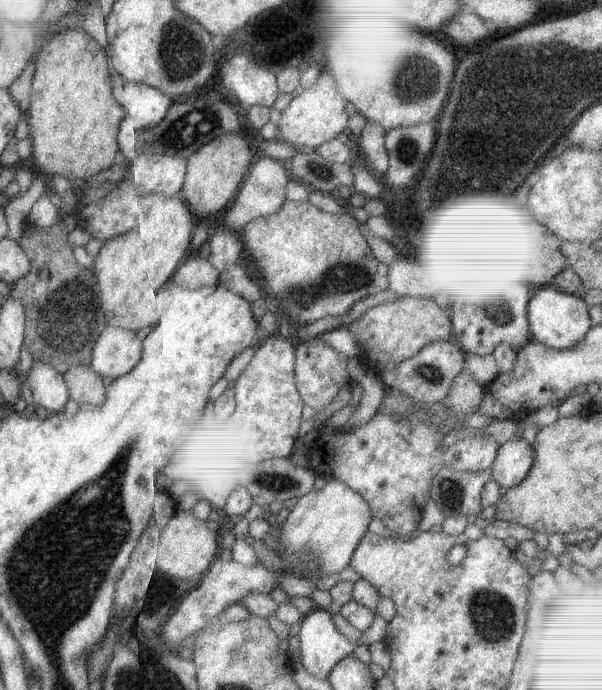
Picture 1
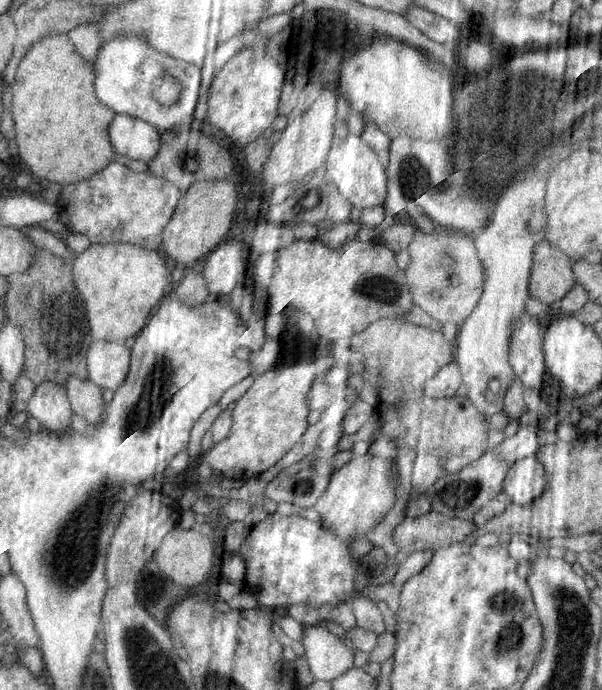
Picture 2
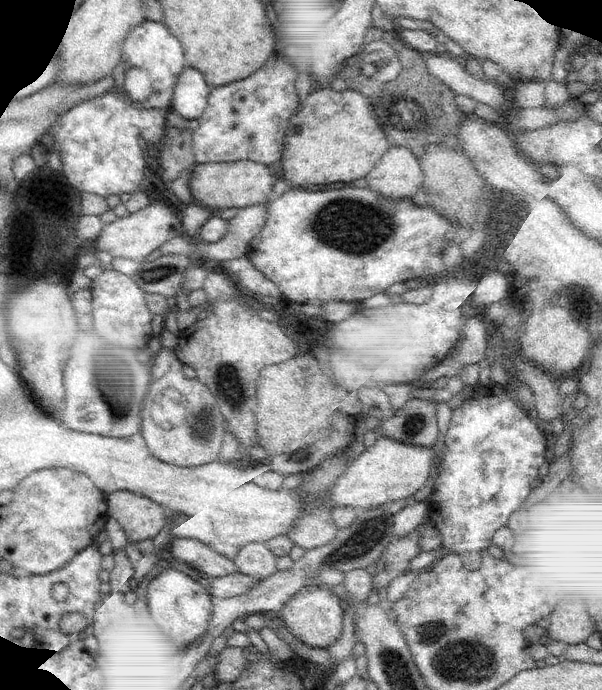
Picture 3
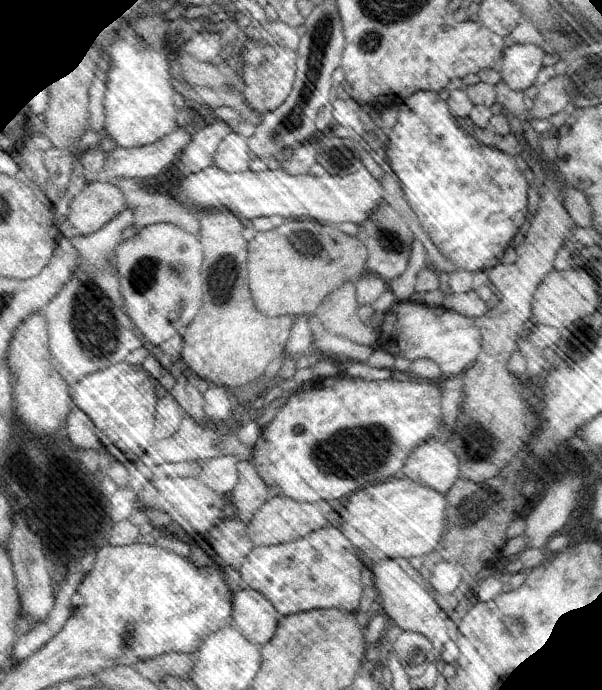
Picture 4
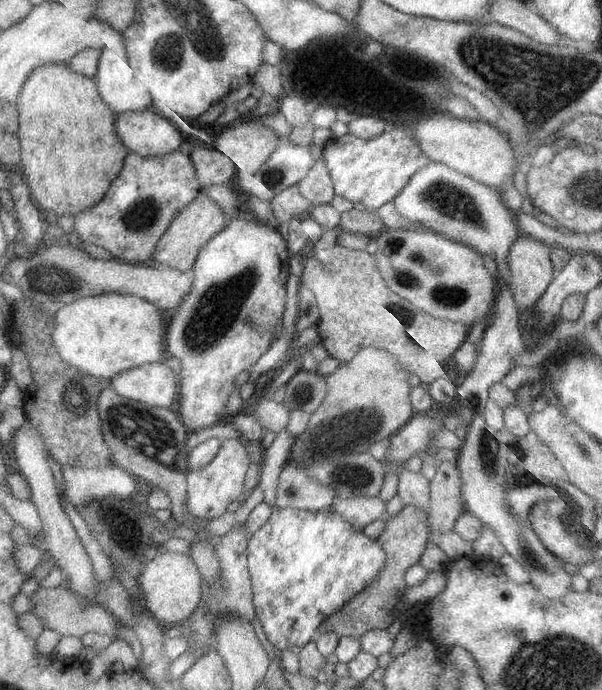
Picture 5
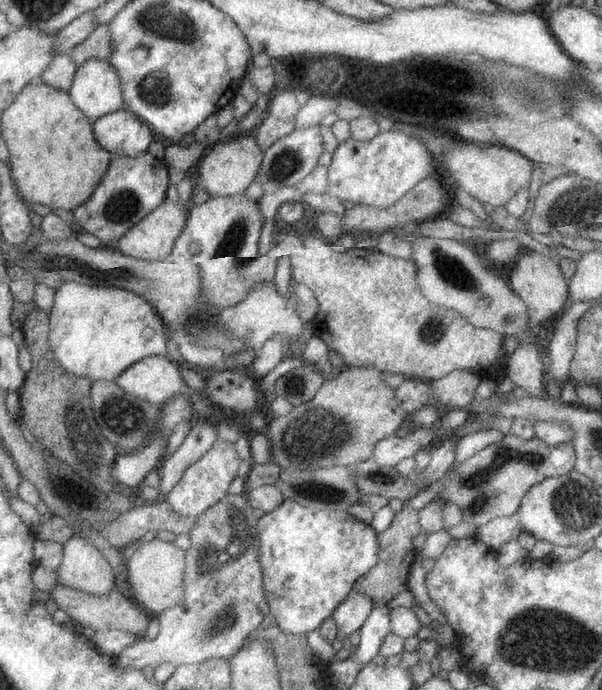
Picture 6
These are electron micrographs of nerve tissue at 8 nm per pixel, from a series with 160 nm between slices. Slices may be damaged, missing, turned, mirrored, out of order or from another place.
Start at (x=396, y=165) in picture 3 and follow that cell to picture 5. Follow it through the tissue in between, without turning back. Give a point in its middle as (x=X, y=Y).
(x=154, y=386)

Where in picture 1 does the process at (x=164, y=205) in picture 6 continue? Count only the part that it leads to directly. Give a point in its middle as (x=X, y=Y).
(x=214, y=171)

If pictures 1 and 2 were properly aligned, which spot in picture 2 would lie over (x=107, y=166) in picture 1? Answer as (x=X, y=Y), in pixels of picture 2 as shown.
(x=97, y=161)

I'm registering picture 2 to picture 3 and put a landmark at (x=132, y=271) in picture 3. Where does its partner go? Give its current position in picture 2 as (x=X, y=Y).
(x=321, y=167)

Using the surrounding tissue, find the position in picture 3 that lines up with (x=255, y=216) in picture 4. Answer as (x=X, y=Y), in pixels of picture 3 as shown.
(x=267, y=484)

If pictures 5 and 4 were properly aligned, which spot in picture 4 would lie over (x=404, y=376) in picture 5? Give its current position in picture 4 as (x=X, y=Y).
(x=267, y=251)

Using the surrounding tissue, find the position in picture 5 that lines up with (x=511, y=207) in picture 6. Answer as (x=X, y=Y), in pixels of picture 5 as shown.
(x=514, y=191)

